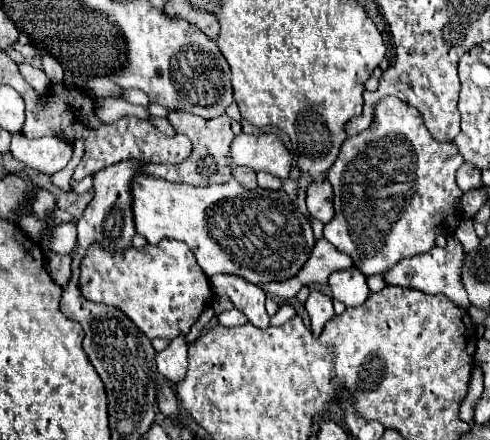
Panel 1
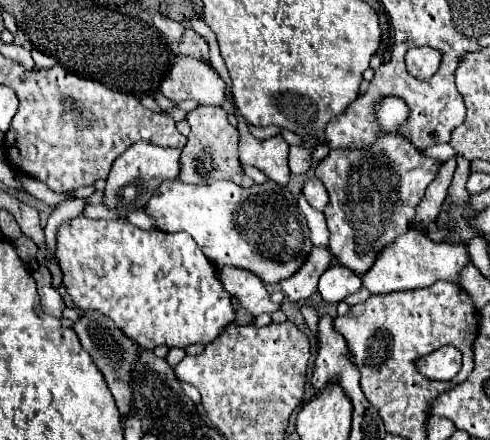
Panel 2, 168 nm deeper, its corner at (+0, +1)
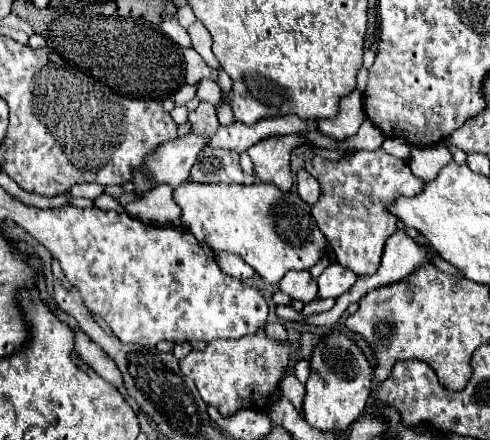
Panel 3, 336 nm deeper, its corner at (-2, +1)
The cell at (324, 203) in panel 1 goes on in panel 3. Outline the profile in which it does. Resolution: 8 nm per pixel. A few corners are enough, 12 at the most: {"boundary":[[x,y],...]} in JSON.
{"boundary":[[306,170],[296,176],[296,188],[306,204],[316,204],[320,184]]}

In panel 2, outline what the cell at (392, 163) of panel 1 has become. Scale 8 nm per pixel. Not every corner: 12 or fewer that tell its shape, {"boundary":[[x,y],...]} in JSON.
{"boundary":[[386,134],[316,166],[330,252],[360,276],[410,228],[440,160]]}

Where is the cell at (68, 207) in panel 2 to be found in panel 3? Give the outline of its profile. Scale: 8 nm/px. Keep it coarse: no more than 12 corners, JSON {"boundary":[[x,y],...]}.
{"boundary":[[108,194],[94,198],[94,206],[102,210],[122,210]]}

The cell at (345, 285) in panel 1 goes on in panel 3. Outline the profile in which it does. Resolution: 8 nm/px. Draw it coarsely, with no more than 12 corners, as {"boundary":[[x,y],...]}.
{"boundary":[[332,262],[318,278],[320,298],[338,298],[356,274]]}

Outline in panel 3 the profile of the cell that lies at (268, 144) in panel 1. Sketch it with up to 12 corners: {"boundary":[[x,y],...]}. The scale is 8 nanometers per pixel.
{"boundary":[[270,136],[248,154],[262,182],[292,188],[290,152],[301,136]]}

